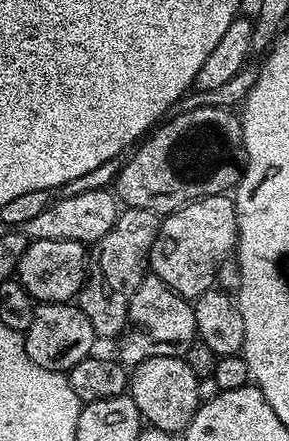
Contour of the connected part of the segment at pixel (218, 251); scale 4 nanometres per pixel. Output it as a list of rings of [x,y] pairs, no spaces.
[[[226,193],[211,194],[174,210],[159,223],[157,240],[153,240],[149,255],[150,273],[156,274],[183,298],[199,298],[215,286],[217,268],[236,249],[236,228],[235,204]]]

